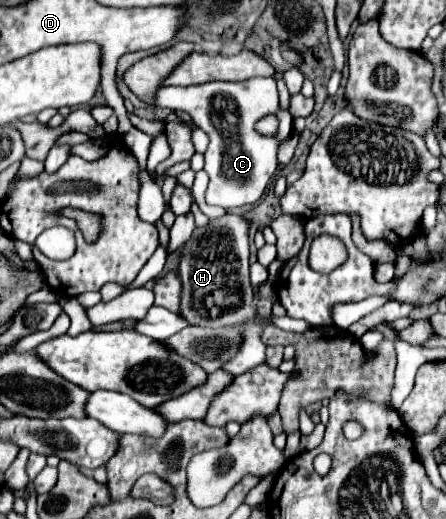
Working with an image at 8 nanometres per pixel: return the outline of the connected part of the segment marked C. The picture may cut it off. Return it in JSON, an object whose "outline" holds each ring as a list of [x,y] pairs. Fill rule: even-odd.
{"outline":[[[250,78],[242,82],[206,82],[200,86],[166,86],[156,92],[154,106],[184,110],[190,114],[194,126],[204,130],[210,138],[206,150],[204,170],[210,176],[206,202],[220,208],[236,208],[254,204],[262,198],[276,166],[276,148],[280,140],[292,134],[292,116],[280,108],[276,80],[274,78]],[[266,114],[274,114],[280,120],[278,134],[274,138],[260,136],[254,124]]]}

